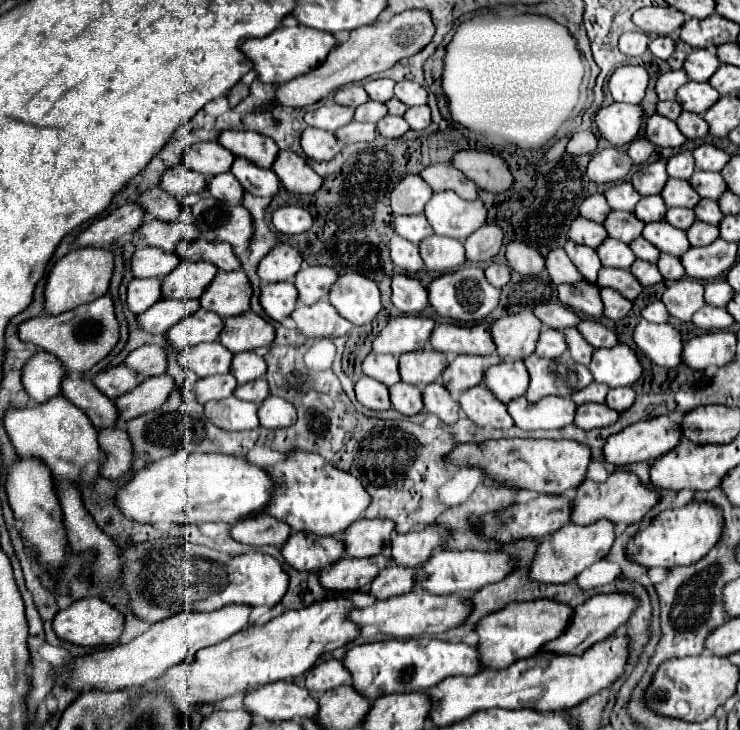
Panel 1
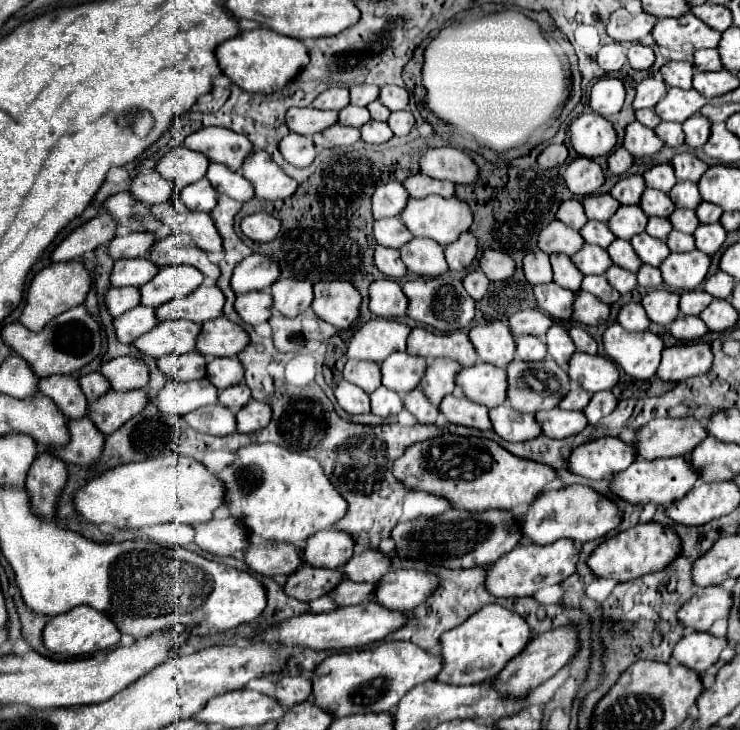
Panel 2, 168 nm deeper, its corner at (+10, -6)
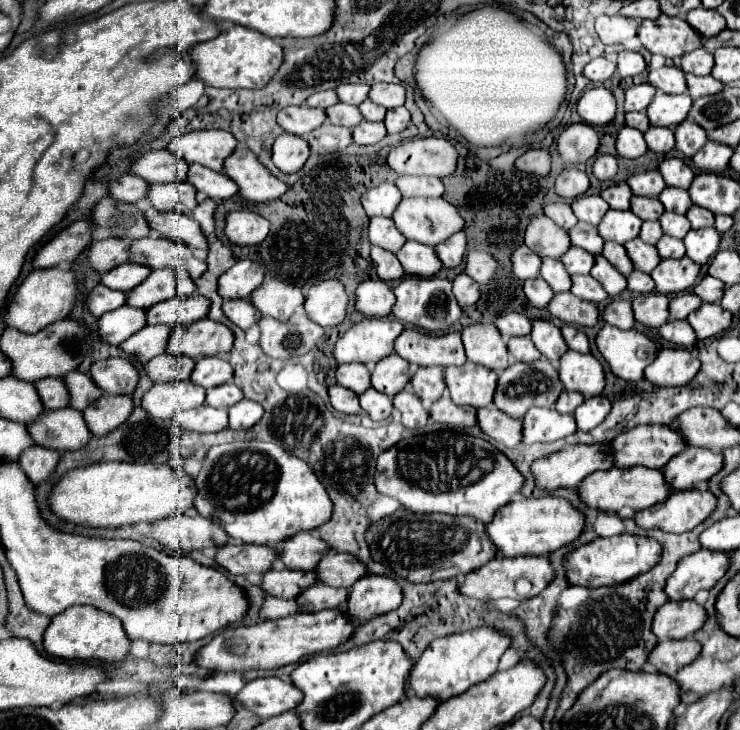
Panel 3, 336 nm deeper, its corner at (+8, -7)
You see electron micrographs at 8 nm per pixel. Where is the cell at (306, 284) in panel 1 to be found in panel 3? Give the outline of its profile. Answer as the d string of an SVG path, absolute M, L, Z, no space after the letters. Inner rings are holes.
M276 278L266 280L256 292L250 296L252 304L264 314L276 320L288 320L294 312L304 310L304 294L298 286L280 282Z

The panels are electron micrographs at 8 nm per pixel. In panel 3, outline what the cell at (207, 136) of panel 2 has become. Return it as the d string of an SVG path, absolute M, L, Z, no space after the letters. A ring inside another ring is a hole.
M196 130L178 136L168 146L184 162L202 164L216 172L224 170L224 160L236 150L238 140L226 130Z

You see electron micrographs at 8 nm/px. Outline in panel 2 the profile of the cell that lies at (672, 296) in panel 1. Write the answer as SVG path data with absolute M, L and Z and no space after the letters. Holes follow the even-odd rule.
M650 291L642 299L642 307L644 307L650 321L654 321L658 325L668 325L678 315L678 299L680 299L678 293Z

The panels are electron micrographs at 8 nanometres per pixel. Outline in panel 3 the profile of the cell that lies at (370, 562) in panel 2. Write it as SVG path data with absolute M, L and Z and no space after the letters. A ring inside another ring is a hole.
M328 554L322 558L322 562L318 564L318 580L328 584L328 586L342 586L342 588L352 588L352 584L356 580L360 580L360 576L368 574L366 564L352 556L352 554Z

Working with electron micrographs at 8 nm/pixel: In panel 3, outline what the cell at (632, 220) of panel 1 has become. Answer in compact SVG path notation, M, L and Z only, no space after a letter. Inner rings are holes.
M578 222L570 232L570 240L574 246L580 246L592 254L600 254L600 248L604 246L604 238L596 232L596 226Z

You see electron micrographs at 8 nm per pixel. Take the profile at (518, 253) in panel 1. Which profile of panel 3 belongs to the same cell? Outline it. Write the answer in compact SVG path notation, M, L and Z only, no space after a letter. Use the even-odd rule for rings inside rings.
M468 252L464 272L478 284L488 284L498 270L498 262L488 252Z

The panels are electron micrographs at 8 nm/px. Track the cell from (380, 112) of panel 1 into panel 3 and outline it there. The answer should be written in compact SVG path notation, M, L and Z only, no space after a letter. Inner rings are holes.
M342 102L326 108L326 114L332 124L346 126L346 128L354 128L356 124L360 124L364 120L364 116L360 116L358 106L350 106L350 104L342 104Z

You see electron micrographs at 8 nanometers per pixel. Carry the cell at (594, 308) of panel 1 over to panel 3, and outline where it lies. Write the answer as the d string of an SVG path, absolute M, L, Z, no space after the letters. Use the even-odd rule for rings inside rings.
M542 278L536 280L526 280L524 282L524 294L528 298L528 302L540 310L548 308L548 300L552 300L554 292L552 288L548 288L548 284Z

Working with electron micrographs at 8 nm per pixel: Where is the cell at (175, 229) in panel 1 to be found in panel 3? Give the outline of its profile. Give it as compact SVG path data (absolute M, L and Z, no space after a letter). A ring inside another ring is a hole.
M106 238L92 242L88 248L88 260L100 274L128 262L128 242L120 238Z

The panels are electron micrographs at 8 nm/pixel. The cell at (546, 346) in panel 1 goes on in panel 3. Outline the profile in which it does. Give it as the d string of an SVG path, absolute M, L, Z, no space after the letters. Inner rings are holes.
M530 336L510 338L508 340L508 352L510 352L512 360L524 360L524 362L532 362L532 360L538 360L542 356L538 352L538 348L532 344Z

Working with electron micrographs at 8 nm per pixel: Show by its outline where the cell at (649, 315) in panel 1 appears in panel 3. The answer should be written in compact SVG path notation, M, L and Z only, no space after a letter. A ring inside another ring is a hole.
M614 300L604 310L604 320L616 328L632 328L636 324L632 304L628 300Z

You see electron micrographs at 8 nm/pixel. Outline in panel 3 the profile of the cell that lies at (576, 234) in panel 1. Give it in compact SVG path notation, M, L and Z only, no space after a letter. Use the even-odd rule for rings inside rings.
M548 216L532 218L532 222L526 228L524 242L532 252L536 252L542 258L560 258L572 246L568 232L556 226Z

